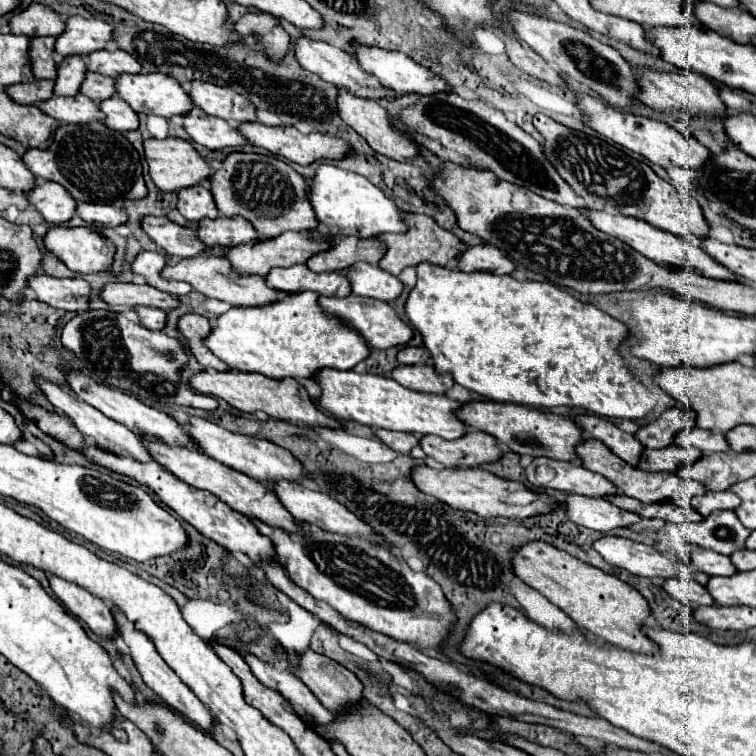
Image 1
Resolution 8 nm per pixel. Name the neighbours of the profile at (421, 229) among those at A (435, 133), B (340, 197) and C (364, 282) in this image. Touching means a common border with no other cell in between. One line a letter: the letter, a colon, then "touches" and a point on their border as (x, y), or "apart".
A: apart
B: touches (395, 232)
C: touches (387, 271)

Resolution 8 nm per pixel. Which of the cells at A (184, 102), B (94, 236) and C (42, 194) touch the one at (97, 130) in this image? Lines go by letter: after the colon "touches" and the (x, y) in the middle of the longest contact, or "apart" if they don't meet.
A: apart
B: apart
C: touches (62, 186)

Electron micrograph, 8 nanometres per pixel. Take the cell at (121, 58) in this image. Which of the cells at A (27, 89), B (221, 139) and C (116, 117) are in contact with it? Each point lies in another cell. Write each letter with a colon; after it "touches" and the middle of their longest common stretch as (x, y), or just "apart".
A: apart
B: apart
C: apart

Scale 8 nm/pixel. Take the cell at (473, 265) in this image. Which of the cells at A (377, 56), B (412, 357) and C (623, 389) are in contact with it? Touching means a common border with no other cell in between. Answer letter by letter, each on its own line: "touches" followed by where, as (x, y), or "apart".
A: apart
B: apart
C: touches (480, 271)

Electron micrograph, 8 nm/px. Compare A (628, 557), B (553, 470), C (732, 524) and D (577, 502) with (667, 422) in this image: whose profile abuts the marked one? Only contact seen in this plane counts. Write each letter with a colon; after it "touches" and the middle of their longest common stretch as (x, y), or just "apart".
A: apart
B: apart
C: apart
D: apart

